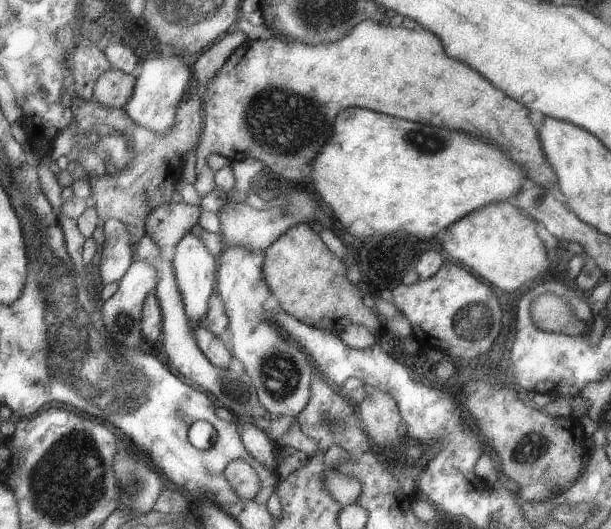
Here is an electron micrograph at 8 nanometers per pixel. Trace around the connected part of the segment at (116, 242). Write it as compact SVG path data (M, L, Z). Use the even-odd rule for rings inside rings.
M117 219L107 221L102 263L96 270L104 284L120 283L136 261L136 246L130 243L132 235L127 224Z

